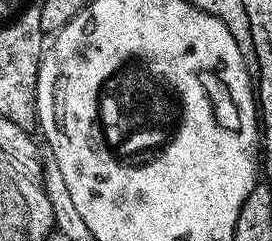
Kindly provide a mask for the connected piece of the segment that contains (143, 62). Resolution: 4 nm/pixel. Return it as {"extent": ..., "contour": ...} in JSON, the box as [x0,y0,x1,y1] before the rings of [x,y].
{"extent":[92,53,184,173],"contour":[[[132,53],[96,85],[92,125],[96,125],[96,137],[100,137],[104,153],[120,169],[148,169],[148,173],[156,173],[156,161],[176,145],[176,137],[184,129],[184,97],[180,97],[180,89],[164,73],[152,69],[152,61],[144,53]]]}

